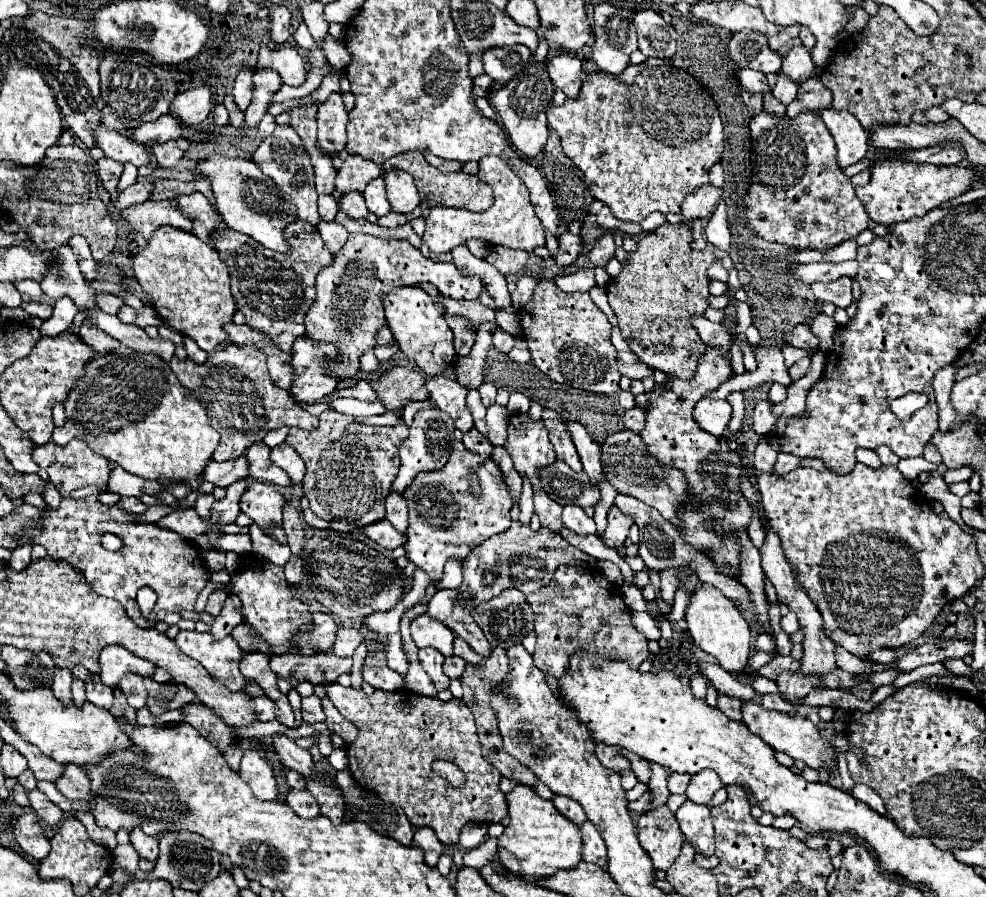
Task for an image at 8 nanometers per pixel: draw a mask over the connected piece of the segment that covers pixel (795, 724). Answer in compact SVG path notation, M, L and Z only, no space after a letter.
M751 702L743 704L742 720L753 734L759 734L775 752L785 752L793 760L803 760L813 770L825 768L831 774L833 768L837 766L837 756L851 748L849 738L843 732L837 732L829 740L829 738L821 736L817 726L811 724L807 718L791 716L791 714L783 714L783 712L775 712L775 710L765 710L761 704L751 704Z

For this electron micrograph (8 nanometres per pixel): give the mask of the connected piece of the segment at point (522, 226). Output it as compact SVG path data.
M487 156L485 160L479 160L479 178L485 180L495 194L495 202L487 212L465 212L457 208L435 208L427 218L427 228L423 234L423 242L427 242L429 250L439 256L443 252L451 252L455 246L465 246L471 238L483 238L491 246L507 246L513 250L527 250L531 252L537 246L545 246L543 236L543 224L537 220L529 192L525 184L519 180L519 176L497 156Z

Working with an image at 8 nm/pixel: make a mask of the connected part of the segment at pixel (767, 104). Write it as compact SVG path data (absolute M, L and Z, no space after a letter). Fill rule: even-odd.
M767 92L767 98L765 98L765 102L763 102L763 108L765 108L767 112L773 112L773 114L785 114L785 106L783 106L773 94L769 94L769 92Z

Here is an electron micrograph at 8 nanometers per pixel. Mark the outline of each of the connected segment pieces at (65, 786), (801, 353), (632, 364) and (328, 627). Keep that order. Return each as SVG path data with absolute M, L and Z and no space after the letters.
M73 764L65 766L65 776L61 776L61 780L55 786L63 796L71 800L91 800L93 798L93 790L89 790L87 774Z
M786 344L782 348L782 354L784 357L785 365L787 368L790 368L795 362L799 361L803 357L809 356L809 351L801 350Z
M613 328L611 342L617 348L617 368L623 376L627 376L631 380L643 380L653 374L651 368L645 368L645 364L641 364L641 360L637 360L637 356L633 356L631 348L625 344L623 336L619 334L619 328Z
M317 612L313 614L313 632L309 636L297 636L297 640L311 640L311 646L319 646L321 650L329 650L337 636L337 624L333 622L331 614Z

